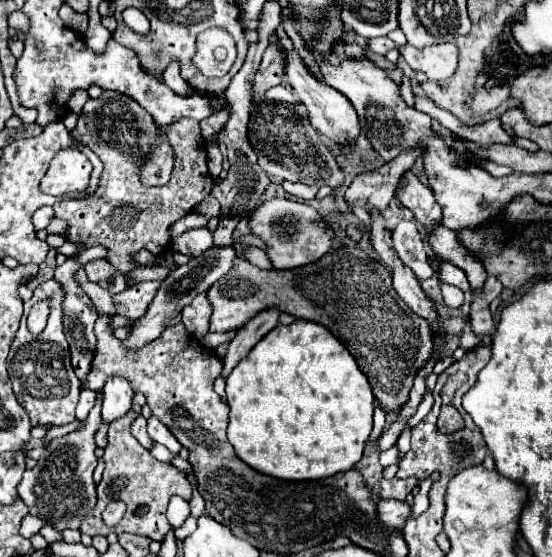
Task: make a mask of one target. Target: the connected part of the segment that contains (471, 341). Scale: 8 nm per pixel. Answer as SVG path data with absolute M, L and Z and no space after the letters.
M466 323L466 327L464 327L464 333L462 333L462 337L460 337L460 347L462 349L474 349L474 347L478 347L478 345L491 345L491 337L477 337L470 331L470 323Z

